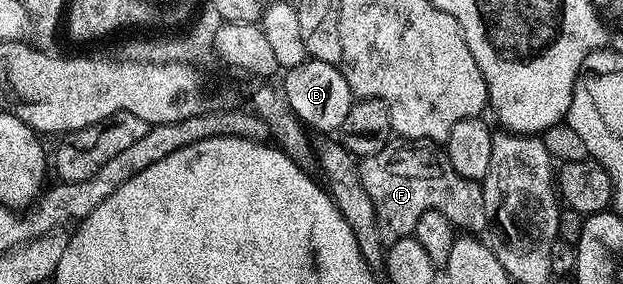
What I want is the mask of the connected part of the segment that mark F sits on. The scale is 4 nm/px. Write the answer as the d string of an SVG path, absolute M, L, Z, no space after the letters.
M392 142L377 154L359 160L361 182L365 182L365 190L376 210L377 226L383 241L400 240L412 235L417 218L430 212L445 214L452 226L464 233L486 233L488 226L482 183L461 178L442 151L434 152L427 147L431 146Z

